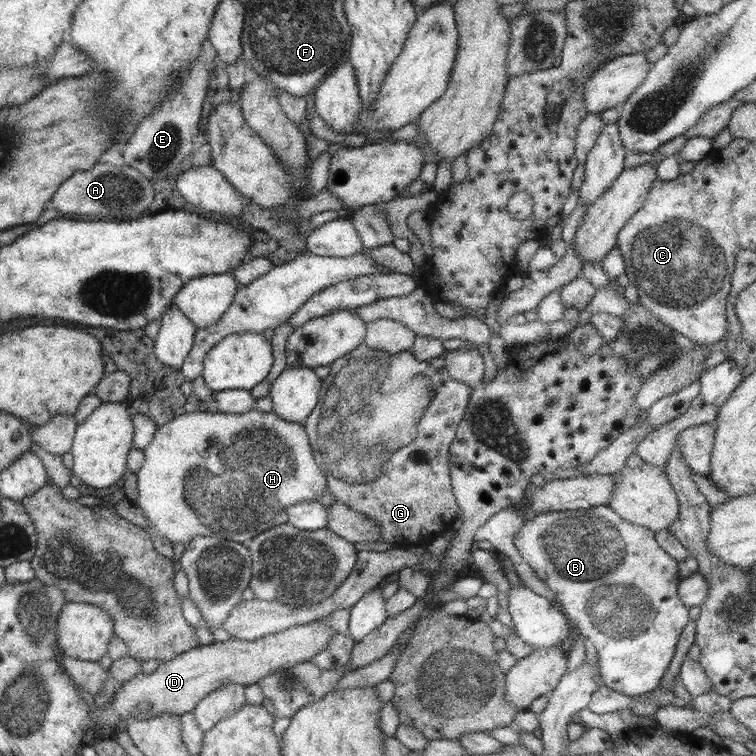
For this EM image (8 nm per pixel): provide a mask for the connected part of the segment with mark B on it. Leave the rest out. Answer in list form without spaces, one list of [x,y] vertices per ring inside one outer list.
[[[601,504],[588,510],[538,513],[532,520],[527,520],[523,524],[520,532],[514,538],[514,544],[524,557],[524,560],[534,569],[536,576],[543,580],[552,589],[552,592],[556,593],[560,608],[567,616],[569,623],[577,626],[578,632],[593,642],[599,654],[599,672],[601,672],[603,684],[612,690],[616,690],[616,692],[621,692],[623,695],[631,697],[655,690],[661,683],[665,670],[668,670],[672,660],[676,659],[673,654],[676,650],[677,642],[682,634],[682,629],[690,620],[689,606],[684,604],[679,595],[679,582],[682,577],[678,572],[679,561],[672,558],[658,544],[655,533],[648,528],[636,526],[636,524],[624,520],[613,508],[610,508],[610,505]]]

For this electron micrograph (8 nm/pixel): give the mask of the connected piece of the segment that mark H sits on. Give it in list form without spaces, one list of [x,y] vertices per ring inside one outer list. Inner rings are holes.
[[[209,408],[200,411],[176,416],[166,424],[159,425],[154,440],[143,450],[145,454],[144,464],[136,473],[139,490],[139,497],[134,504],[140,507],[152,526],[148,526],[148,532],[167,538],[172,544],[182,542],[187,545],[196,536],[220,536],[225,540],[232,540],[248,546],[249,543],[262,532],[273,528],[276,525],[287,522],[287,508],[296,502],[320,499],[327,492],[327,478],[323,469],[316,464],[315,454],[312,452],[311,442],[306,429],[301,423],[284,420],[273,411],[259,412],[257,409],[250,409],[244,414],[230,414],[213,411]]]

